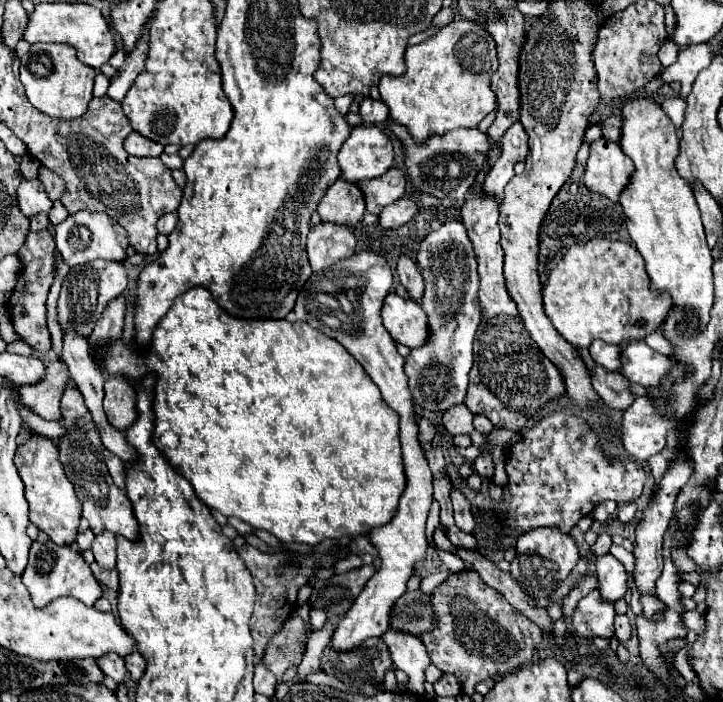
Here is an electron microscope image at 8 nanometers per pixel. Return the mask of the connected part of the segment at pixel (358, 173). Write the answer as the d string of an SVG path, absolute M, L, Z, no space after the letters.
M352 126L348 140L338 152L342 176L348 182L370 180L382 176L392 166L392 142L380 126Z

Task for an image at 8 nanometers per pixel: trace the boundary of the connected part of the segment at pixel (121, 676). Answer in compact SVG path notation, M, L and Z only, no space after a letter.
M114 654L102 656L102 660L98 660L98 666L104 672L104 676L110 676L118 684L126 684L130 680L130 674L126 672L124 660L118 658L118 656L114 656Z

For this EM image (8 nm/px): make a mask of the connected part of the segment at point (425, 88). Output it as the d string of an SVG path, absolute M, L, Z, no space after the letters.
M454 20L444 26L436 36L408 46L406 48L406 72L402 76L384 74L378 88L382 94L382 102L390 108L390 120L402 124L414 142L424 144L432 134L444 136L456 128L476 128L484 116L488 116L496 106L496 94L490 88L490 76L498 68L496 58L496 42L486 32L482 24L472 20Z

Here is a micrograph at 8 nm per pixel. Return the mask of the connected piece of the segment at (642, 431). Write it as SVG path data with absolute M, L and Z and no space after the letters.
M636 398L622 420L622 444L624 450L638 462L646 462L666 446L666 436L672 430L672 422L660 416L650 398Z

